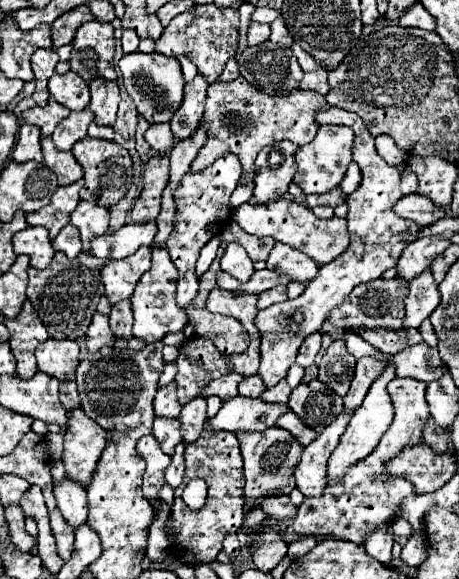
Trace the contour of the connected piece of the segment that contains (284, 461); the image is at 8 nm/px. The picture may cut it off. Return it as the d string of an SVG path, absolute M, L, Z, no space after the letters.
M269 427L261 433L235 433L235 435L239 439L239 447L241 447L243 463L245 463L245 479L247 479L245 511L257 507L261 503L261 499L271 495L273 491L291 493L291 489L295 489L293 471L299 463L303 447L291 433L287 433L285 429L279 429L279 427Z

